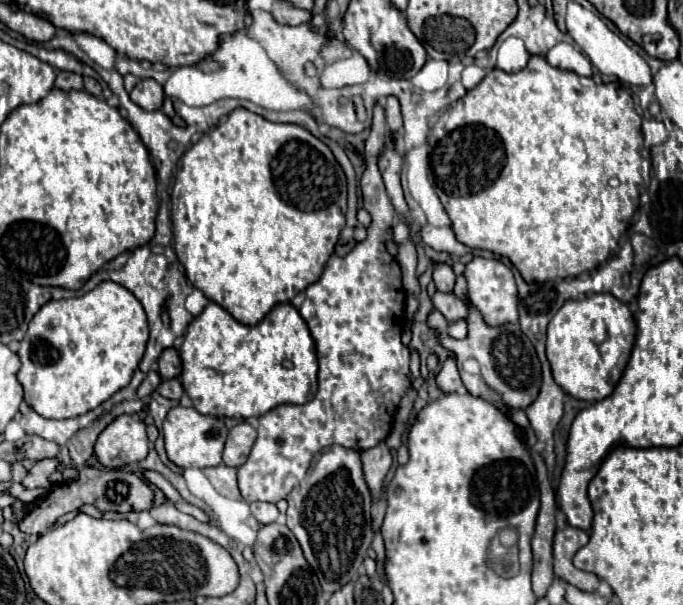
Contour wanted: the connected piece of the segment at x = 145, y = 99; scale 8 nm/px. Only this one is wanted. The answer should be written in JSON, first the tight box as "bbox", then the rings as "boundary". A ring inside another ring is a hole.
{"bbox":[131,79,163,111],"boundary":[[[141,79],[135,89],[131,91],[131,101],[135,101],[139,107],[147,111],[161,109],[163,105],[163,87],[155,79]]]}

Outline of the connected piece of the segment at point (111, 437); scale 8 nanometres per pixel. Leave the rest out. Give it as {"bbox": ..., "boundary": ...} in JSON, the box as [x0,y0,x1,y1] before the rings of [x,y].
{"bbox":[95,415,149,469],"boundary":[[[119,415],[99,433],[95,455],[105,467],[117,469],[143,461],[147,457],[147,445],[149,439],[145,435],[145,423],[135,415]]]}

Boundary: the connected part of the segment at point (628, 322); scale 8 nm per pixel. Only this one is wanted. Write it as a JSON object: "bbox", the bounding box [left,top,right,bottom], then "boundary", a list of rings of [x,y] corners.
{"bbox":[547,293,635,401],"boundary":[[[595,293],[585,299],[567,301],[555,317],[549,321],[547,329],[547,359],[553,369],[553,377],[557,385],[581,401],[601,401],[609,397],[619,383],[619,377],[629,361],[631,349],[635,343],[635,319],[629,307],[615,299],[611,293]]]}

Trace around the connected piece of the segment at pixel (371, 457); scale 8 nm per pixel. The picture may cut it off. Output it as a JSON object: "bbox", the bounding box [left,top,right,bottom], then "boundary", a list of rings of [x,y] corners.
{"bbox":[361,441,391,503],"boundary":[[[381,441],[377,447],[361,451],[361,463],[363,463],[363,477],[367,487],[371,489],[373,503],[377,503],[381,497],[383,479],[391,467],[391,453],[385,441]]]}

